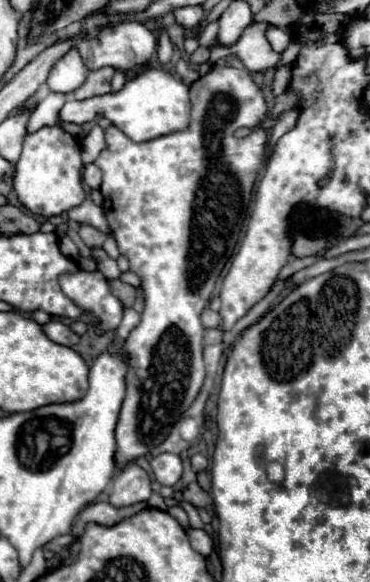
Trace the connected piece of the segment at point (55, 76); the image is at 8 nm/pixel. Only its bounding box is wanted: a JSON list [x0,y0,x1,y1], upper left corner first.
[47,48,89,94]

